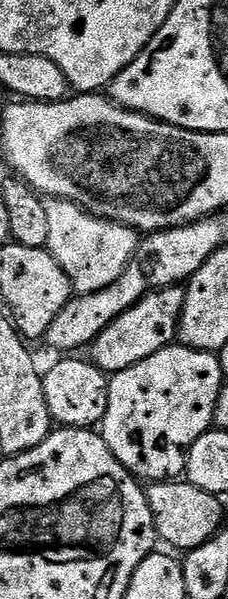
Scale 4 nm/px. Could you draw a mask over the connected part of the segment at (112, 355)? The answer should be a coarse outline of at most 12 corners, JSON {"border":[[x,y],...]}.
{"border":[[182,285],[152,290],[89,347],[119,374],[176,341]]}

